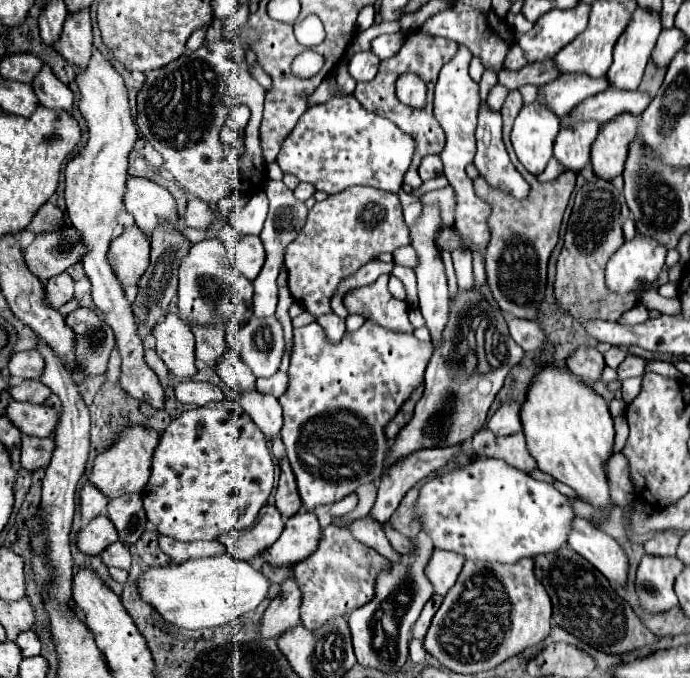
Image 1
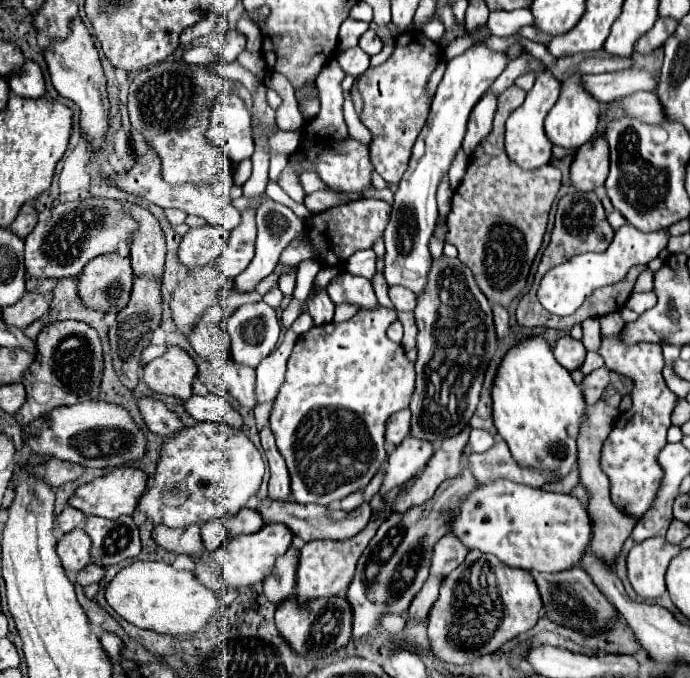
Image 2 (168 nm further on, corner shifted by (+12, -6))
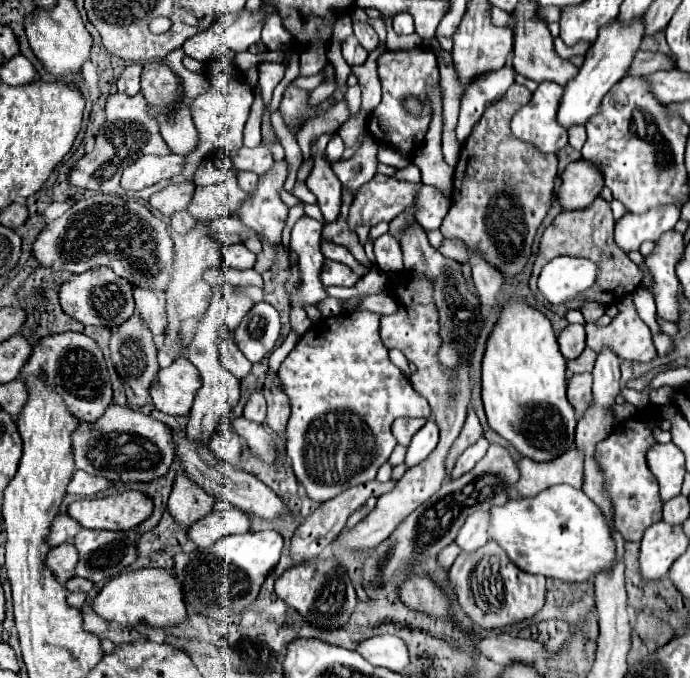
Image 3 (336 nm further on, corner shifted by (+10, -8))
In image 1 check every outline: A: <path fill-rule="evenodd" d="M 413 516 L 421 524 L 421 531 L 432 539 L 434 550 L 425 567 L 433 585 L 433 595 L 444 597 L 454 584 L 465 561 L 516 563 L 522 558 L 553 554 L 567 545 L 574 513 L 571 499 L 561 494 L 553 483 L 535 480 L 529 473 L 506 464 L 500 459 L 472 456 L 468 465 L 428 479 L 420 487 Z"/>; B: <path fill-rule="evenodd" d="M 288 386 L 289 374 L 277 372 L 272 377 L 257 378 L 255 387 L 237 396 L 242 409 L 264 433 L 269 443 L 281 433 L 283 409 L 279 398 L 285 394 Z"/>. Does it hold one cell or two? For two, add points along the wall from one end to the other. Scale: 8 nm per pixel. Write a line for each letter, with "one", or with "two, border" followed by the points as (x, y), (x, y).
A: two, border (434, 549), (448, 549), (459, 554), (465, 560)
B: two, border (254, 387), (261, 392), (271, 393), (278, 399)

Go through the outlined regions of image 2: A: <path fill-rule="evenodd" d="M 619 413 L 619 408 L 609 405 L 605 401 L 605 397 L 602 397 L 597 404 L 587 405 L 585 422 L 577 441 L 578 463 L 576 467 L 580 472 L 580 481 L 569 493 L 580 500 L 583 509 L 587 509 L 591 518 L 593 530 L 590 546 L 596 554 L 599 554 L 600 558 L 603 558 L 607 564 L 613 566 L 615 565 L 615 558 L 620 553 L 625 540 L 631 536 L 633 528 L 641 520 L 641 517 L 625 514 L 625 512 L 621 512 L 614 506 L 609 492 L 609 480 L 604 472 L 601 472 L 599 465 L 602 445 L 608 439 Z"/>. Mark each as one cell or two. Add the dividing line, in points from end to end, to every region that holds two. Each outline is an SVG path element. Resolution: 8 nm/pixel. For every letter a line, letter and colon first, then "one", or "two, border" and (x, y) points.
A: two, border (579, 482), (589, 493), (587, 508)

